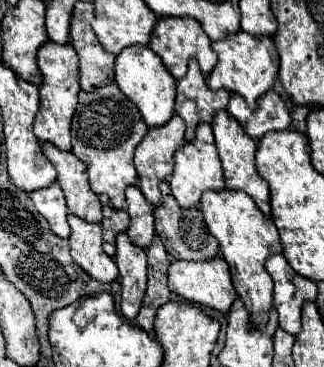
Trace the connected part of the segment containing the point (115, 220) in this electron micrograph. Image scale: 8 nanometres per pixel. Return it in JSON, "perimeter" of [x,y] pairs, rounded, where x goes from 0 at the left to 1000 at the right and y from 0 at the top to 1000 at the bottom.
{"perimeter":[[[306,531],[318,559],[318,684],[349,700],[355,695],[355,640],[398,619],[398,586],[380,569],[355,569],[336,553],[330,531]]]}

